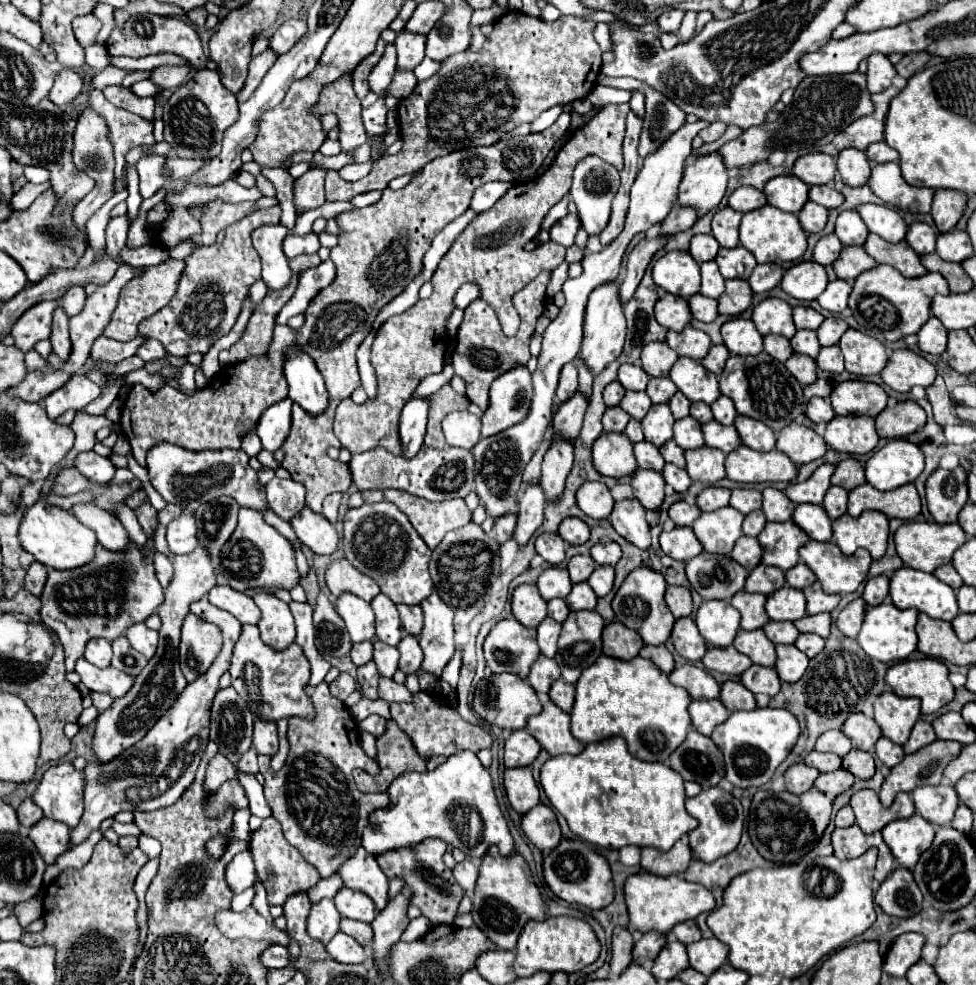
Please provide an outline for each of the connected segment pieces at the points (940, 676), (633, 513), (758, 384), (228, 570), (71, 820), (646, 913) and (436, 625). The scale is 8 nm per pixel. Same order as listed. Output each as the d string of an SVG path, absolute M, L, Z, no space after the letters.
M933 658L897 662L887 670L885 682L897 696L921 698L921 714L937 712L955 696L947 666Z
M635 498L615 502L609 522L631 544L643 550L651 546L651 534L649 534L649 524L645 520L645 508Z
M765 352L757 356L729 356L725 370L719 376L719 388L721 394L733 400L739 414L761 420L775 432L779 432L805 412L801 384L787 372L785 364L773 360Z
M241 508L239 510L237 530L231 534L231 538L227 540L227 544L221 550L221 574L227 578L227 584L237 592L277 590L277 588L291 590L293 586L299 584L299 572L297 572L297 566L295 566L295 548L293 548L293 544L285 536L281 536L273 526L269 526L257 510L251 510L251 508Z
M61 762L43 774L33 800L39 804L39 808L43 808L43 814L47 818L75 828L83 814L83 788L83 770L75 770L71 762Z
M639 872L627 878L625 884L625 902L629 908L631 928L639 932L657 930L667 934L675 924L685 920L695 920L703 912L711 912L715 908L715 898L707 888L695 882L687 882L681 876L655 876L649 872Z
M433 592L421 604L421 608L425 612L425 626L419 636L419 646L425 654L421 670L439 678L441 670L447 666L455 652L453 612L447 604L443 604L443 600L439 600L437 592Z

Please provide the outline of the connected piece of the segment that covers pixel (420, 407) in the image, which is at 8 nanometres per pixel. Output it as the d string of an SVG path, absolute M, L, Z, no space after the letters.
M411 398L403 408L403 416L399 420L399 438L405 458L413 458L423 446L427 412L429 412L427 398Z

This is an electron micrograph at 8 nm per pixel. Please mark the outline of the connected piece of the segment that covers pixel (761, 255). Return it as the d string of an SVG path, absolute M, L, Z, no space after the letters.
M769 204L759 210L745 212L739 232L741 232L741 246L745 246L757 258L759 264L793 262L793 260L799 260L807 250L807 236L797 216L791 212L777 210L775 206L769 206Z

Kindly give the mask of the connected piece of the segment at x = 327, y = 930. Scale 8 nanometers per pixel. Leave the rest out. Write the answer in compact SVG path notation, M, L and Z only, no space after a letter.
M325 898L319 904L311 906L311 914L307 920L309 936L327 944L339 932L339 922L341 922L341 914L337 912L333 900Z

